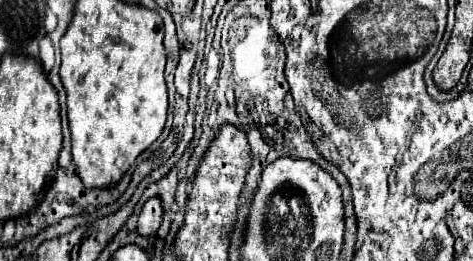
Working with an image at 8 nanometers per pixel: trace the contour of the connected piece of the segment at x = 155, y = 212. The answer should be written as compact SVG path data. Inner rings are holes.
M153 197L143 205L139 219L137 219L135 233L139 237L151 237L159 229L159 225L161 225L161 201Z

